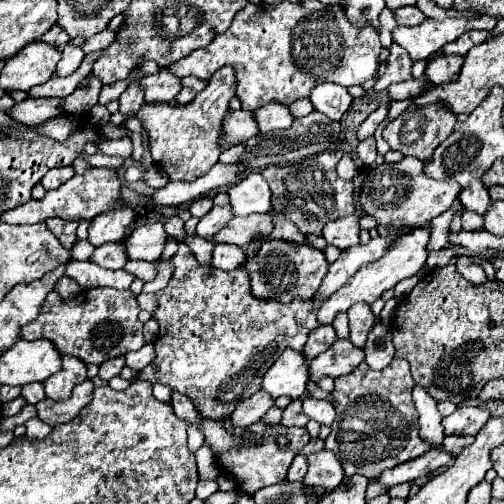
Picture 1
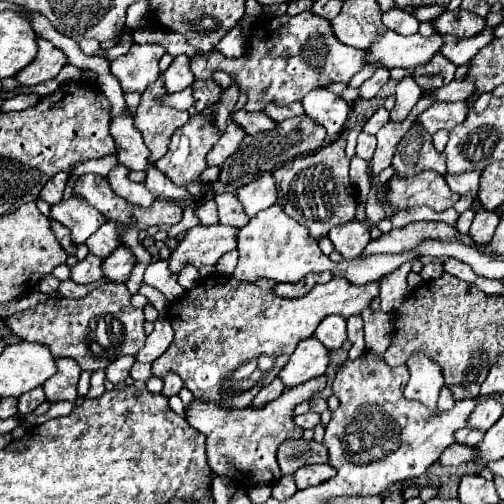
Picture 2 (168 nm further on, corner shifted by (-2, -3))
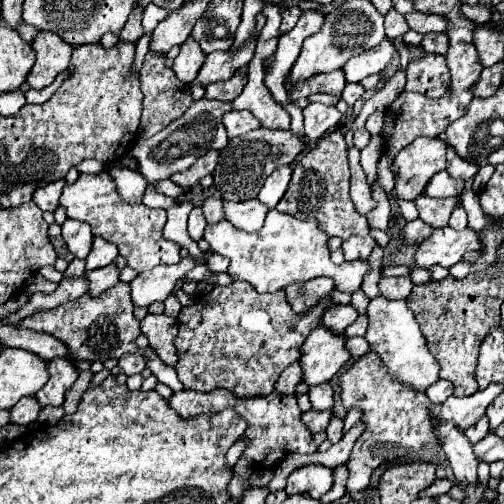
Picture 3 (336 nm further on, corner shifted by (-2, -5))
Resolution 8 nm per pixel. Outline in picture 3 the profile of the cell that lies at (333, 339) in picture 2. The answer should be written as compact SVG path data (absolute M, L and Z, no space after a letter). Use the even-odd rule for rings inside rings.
M347 304L347 306L333 306L331 310L325 312L321 324L327 326L329 330L341 334L341 332L345 332L345 328L347 328L357 316L359 316L359 312L355 312L355 308L353 308L351 304Z

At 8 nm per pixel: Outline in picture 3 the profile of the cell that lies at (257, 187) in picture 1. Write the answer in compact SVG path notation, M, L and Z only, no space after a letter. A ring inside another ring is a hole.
M279 166L273 170L273 174L267 176L257 200L261 200L263 204L267 204L269 208L275 208L277 202L283 198L287 186L289 186L289 180L291 180L291 172L293 168L291 166Z

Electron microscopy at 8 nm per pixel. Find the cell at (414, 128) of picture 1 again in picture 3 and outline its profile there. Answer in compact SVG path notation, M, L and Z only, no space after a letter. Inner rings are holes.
M419 138L403 148L395 158L395 164L399 168L399 176L395 178L397 198L415 200L421 196L427 180L446 169L445 152L447 144L439 138Z

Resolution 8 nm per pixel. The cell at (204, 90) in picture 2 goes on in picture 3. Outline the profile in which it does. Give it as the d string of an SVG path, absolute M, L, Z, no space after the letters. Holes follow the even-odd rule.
M245 74L243 76L233 76L233 78L225 80L225 82L213 82L213 84L207 86L205 98L231 102L231 100L235 100L241 94L241 90L245 88L245 84L247 84L247 76Z

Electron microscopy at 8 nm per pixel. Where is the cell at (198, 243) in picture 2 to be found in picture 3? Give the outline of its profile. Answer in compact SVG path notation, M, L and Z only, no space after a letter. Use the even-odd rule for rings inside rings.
M191 256L181 258L179 264L173 266L157 266L153 270L147 270L139 274L135 280L129 282L131 286L131 302L133 306L149 306L157 300L165 300L169 292L173 290L175 282L181 280L195 264Z

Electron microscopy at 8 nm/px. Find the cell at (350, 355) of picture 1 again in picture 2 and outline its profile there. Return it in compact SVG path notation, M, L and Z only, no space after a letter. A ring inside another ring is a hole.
M327 374L313 378L305 382L303 386L287 390L281 398L269 402L267 406L259 410L253 410L253 408L227 410L213 402L193 400L193 404L187 406L187 422L195 430L207 436L207 464L211 466L211 470L215 470L217 476L231 478L235 484L245 488L277 482L281 478L281 468L275 458L277 446L283 440L303 436L303 430L293 424L293 418L295 418L293 408L299 402L315 398L327 386L327 380L329 380Z

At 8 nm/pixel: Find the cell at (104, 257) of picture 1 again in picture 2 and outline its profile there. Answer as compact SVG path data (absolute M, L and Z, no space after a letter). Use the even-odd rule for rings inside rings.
M89 254L85 260L81 260L77 266L71 268L71 280L79 282L79 284L89 284L89 282L95 282L101 278L103 278L101 260L95 258L93 254Z

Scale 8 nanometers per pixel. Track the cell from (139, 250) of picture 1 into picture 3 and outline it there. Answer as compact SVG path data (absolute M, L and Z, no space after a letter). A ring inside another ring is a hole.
M115 264L103 266L99 270L91 270L87 272L87 282L89 282L89 296L99 296L101 292L109 290L111 286L115 286L119 282L119 270Z

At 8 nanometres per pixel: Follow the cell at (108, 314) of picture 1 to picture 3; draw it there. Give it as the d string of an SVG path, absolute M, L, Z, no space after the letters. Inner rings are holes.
M119 282L115 288L109 288L97 298L81 296L75 302L61 304L53 310L37 312L21 322L21 328L35 330L35 332L47 332L61 342L67 344L71 354L77 360L99 360L105 362L109 358L121 358L123 354L137 352L135 338L139 336L139 320L133 316L133 304L129 298L129 284Z

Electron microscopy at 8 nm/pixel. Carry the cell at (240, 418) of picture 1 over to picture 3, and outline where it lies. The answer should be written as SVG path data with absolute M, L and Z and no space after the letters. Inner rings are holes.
M299 362L297 364L291 364L283 370L283 374L279 376L279 382L275 386L275 390L279 394L295 394L295 388L297 384L303 380L303 370L299 368Z

